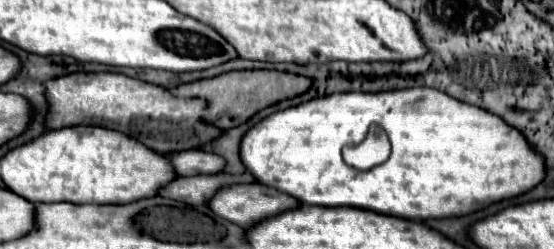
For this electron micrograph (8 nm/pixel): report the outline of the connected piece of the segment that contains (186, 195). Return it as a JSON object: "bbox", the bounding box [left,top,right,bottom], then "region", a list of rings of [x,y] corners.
{"bbox":[158,173,254,205],"region":[[[250,173],[244,175],[196,175],[196,177],[174,177],[170,183],[158,189],[158,195],[166,195],[168,199],[178,199],[182,203],[190,205],[204,205],[210,195],[214,195],[214,189],[222,185],[232,183],[252,183],[254,177]]]}

